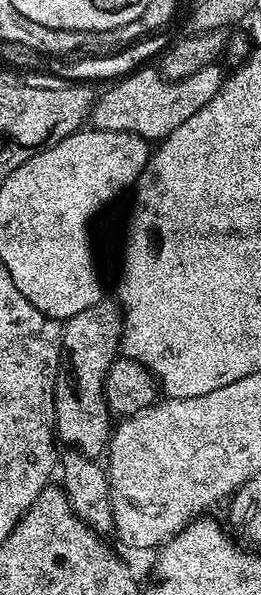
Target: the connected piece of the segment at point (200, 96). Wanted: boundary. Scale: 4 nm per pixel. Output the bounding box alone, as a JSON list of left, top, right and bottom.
[90,63,226,142]

